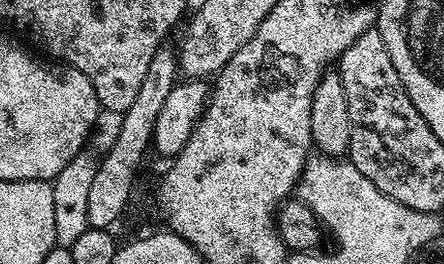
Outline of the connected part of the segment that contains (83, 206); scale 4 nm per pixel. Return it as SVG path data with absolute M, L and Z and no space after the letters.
M101 108L99 114L96 115L95 126L88 143L88 150L91 150L94 156L88 154L86 150L81 151L51 181L54 190L55 238L59 247L71 247L75 239L88 228L87 197L90 194L91 183L98 167L95 156L104 155L114 146L115 139L122 130L122 118L123 113L120 111Z

